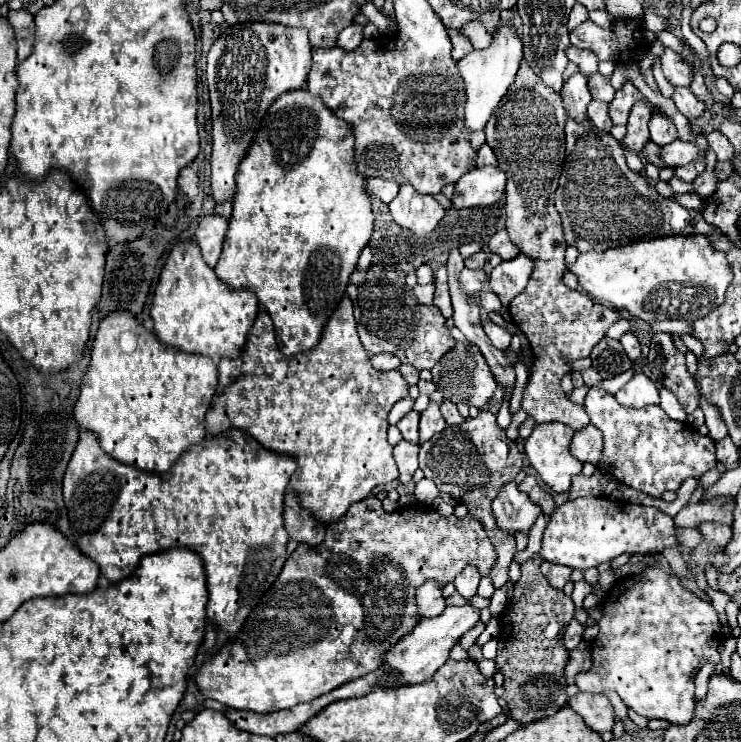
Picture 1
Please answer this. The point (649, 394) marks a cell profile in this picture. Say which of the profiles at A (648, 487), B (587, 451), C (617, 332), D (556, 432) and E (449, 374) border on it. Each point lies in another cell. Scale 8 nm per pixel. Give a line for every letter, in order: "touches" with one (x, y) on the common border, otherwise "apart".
A: touches (632, 407)
B: apart
C: apart
D: apart
E: apart

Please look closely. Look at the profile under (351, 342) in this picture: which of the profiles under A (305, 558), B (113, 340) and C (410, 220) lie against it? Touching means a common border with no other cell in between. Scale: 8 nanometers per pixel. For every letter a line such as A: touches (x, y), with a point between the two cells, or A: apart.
A: touches (347, 510)
B: touches (211, 400)
C: apart

